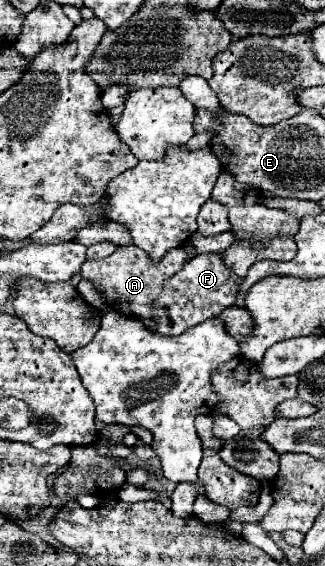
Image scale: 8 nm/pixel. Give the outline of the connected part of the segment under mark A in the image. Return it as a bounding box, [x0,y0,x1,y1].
[82,246,188,318]

